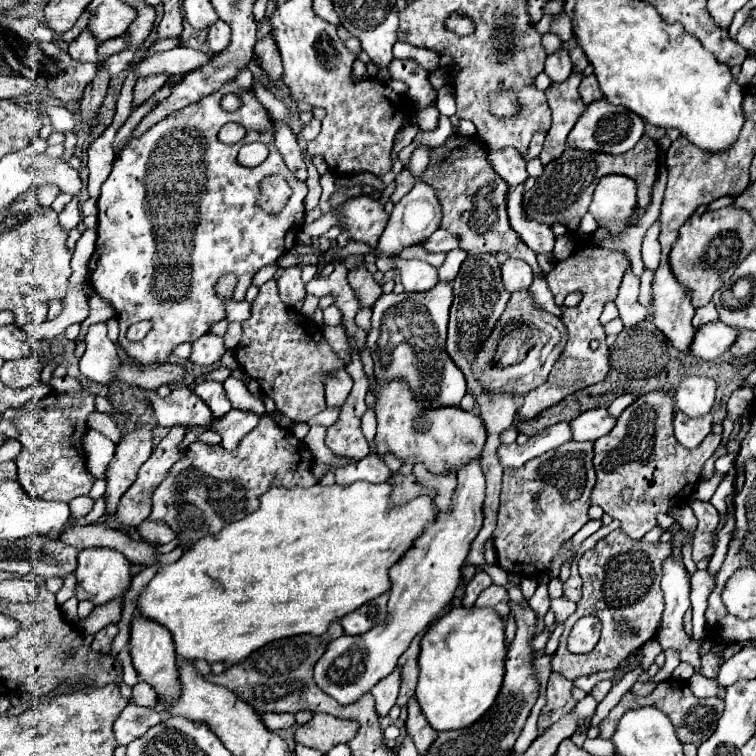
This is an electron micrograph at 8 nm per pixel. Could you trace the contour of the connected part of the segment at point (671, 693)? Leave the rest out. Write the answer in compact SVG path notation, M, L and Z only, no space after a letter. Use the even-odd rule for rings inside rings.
M666 680L666 682L660 682L652 694L648 696L636 696L632 692L626 692L622 696L622 700L612 708L612 712L602 720L600 724L600 736L602 738L612 738L612 732L616 730L616 724L620 720L620 716L632 708L642 708L642 706L654 706L654 708L660 708L664 714L668 714L668 718L672 720L674 728L676 728L676 736L682 744L696 744L700 746L704 740L708 740L716 728L716 720L722 716L722 710L724 710L724 702L718 698L718 696L712 696L712 698L696 698L688 684L686 682L678 682L678 680Z

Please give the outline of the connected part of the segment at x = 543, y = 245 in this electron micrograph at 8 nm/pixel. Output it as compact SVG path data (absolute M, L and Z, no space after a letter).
M516 186L516 190L512 188L508 192L508 216L510 216L510 224L512 228L518 232L518 236L524 240L524 244L534 250L536 254L544 252L550 254L554 250L554 242L556 236L552 232L550 226L546 224L538 224L536 220L530 220L524 210L522 210L522 194L524 194L524 186Z

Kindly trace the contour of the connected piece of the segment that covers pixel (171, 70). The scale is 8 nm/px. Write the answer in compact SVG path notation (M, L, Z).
M172 48L168 52L154 54L138 64L138 76L154 74L154 72L168 72L170 76L174 74L188 74L194 72L196 68L202 68L212 60L212 52L202 52L194 48Z

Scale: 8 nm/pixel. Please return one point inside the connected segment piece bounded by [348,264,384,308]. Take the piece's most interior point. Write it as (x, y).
(367, 290)

